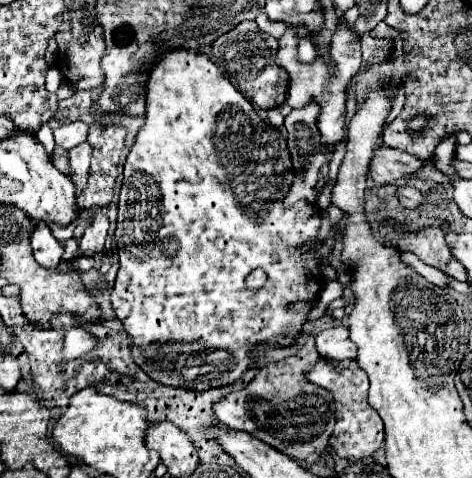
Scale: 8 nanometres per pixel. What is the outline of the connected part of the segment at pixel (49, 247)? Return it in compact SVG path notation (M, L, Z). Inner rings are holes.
M38 223L30 241L32 241L32 255L36 263L44 269L54 269L62 259L64 245L52 235L52 229L46 223Z

